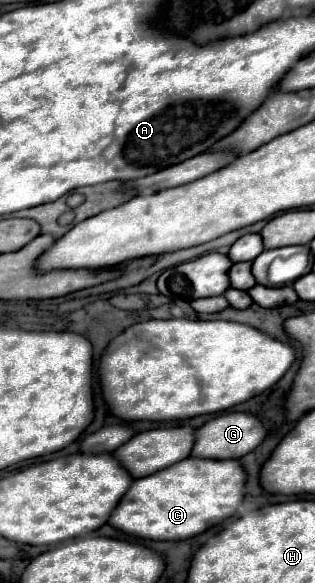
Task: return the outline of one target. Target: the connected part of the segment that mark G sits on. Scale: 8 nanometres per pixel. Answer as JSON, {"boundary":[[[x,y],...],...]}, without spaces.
{"boundary":[[[243,411],[223,413],[197,429],[197,437],[195,437],[191,455],[205,457],[205,459],[239,459],[245,453],[253,451],[265,439],[265,435],[267,435],[267,431],[265,431],[263,423],[253,413],[243,413]]]}

